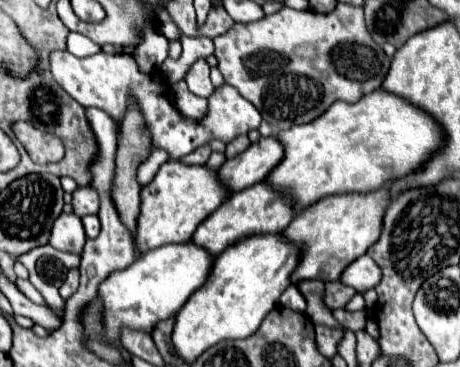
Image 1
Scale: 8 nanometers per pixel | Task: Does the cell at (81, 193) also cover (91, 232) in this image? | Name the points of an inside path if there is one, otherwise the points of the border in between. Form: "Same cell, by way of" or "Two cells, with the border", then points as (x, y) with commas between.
Two cells, with the border (81, 219), (84, 216), (98, 215)

